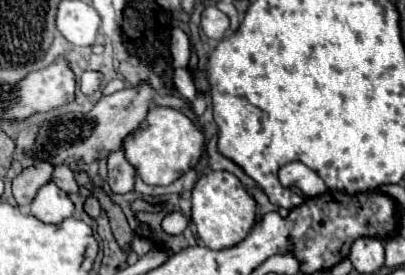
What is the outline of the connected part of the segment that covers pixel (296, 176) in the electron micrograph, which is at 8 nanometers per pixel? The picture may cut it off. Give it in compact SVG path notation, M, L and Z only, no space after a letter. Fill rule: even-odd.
M289 162L279 170L279 180L285 188L295 186L299 190L303 190L303 194L307 196L321 196L327 192L325 182L303 162Z

